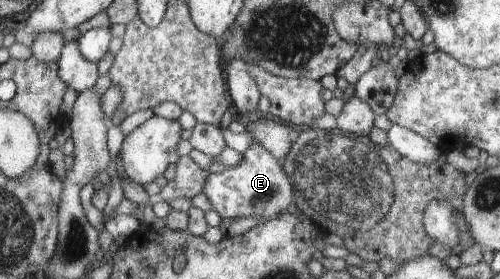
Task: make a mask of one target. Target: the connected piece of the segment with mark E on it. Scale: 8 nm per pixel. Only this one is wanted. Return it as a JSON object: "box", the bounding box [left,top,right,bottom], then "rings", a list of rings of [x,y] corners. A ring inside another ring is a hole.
{"box":[202,135,294,220],"rings":[[[252,135],[252,145],[242,153],[242,160],[235,167],[206,178],[202,193],[212,203],[213,210],[221,219],[254,218],[271,220],[284,213],[294,203],[293,182],[286,173],[282,162],[276,158]]]}

